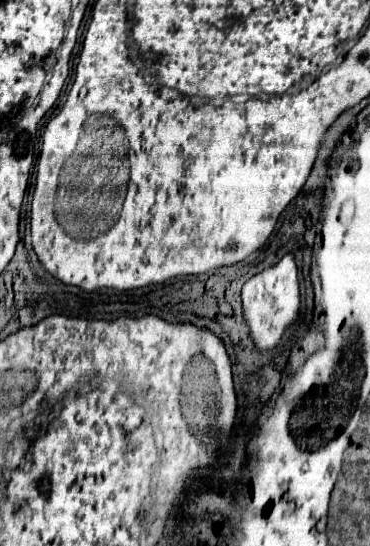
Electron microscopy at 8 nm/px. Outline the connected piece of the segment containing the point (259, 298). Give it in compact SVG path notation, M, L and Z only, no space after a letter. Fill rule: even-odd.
M285 253L279 263L263 269L255 277L251 277L241 291L241 303L243 303L243 319L249 327L249 333L253 337L253 343L257 351L267 353L273 351L285 329L299 319L299 307L301 307L301 291L299 291L299 271L297 263L291 253Z

